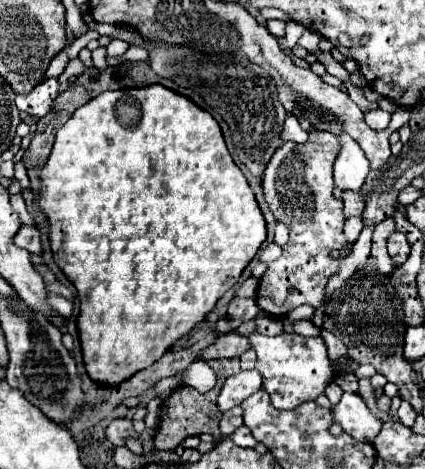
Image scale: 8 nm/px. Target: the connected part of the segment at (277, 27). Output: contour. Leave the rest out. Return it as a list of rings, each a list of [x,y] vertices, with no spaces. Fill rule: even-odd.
[[[269,19],[267,21],[267,31],[273,35],[273,37],[277,37],[277,39],[281,39],[281,37],[285,37],[285,21],[279,21],[279,19]]]

